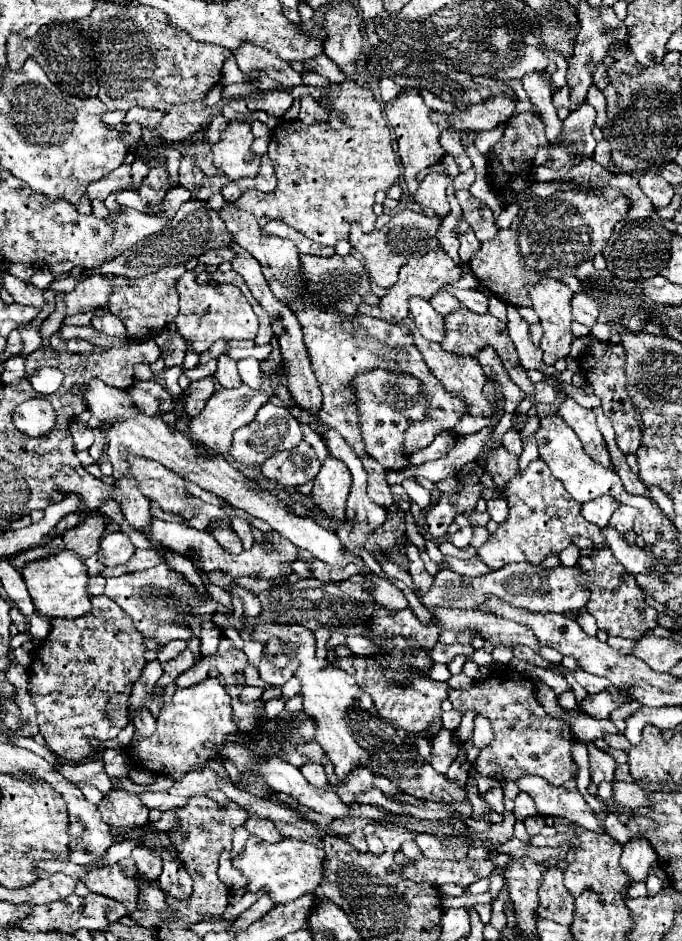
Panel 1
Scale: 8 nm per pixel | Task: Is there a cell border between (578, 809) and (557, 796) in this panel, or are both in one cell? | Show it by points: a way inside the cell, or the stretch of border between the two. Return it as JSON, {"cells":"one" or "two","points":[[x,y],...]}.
{"cells":"one","points":[[561,808]]}

